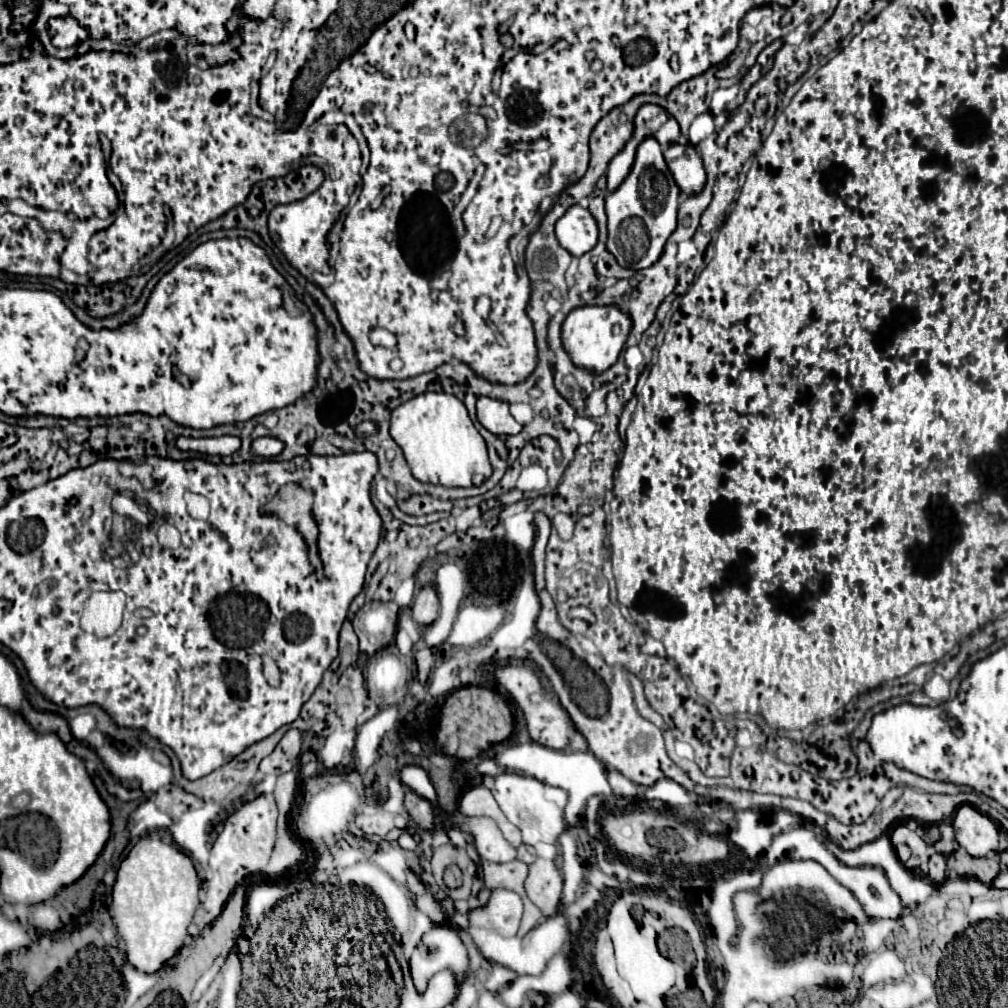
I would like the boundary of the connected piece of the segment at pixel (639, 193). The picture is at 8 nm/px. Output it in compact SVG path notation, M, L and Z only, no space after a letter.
M654 136L640 142L630 174L624 182L606 196L606 216L608 216L608 250L616 256L620 266L642 270L652 266L668 240L676 230L676 210L678 210L680 188L674 182L664 158L662 146Z

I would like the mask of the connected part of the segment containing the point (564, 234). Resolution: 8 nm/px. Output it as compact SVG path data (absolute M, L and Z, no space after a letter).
M578 204L570 206L570 210L566 210L566 214L556 222L556 238L570 254L586 254L598 242L598 226L594 216Z

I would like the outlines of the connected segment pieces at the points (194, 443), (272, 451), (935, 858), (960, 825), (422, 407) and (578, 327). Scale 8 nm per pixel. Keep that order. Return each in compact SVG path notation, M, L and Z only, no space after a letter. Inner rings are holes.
M234 435L201 438L179 436L176 448L206 455L230 456L240 448L240 438Z
M256 438L252 442L252 450L264 458L272 458L278 456L282 452L284 444L278 438Z
M932 854L930 860L928 860L928 876L940 884L946 880L946 858L942 854Z
M962 804L952 820L958 844L970 856L988 856L998 850L998 826L970 804Z
M426 392L392 412L390 436L402 448L406 462L420 482L442 486L478 486L490 478L492 466L486 442L472 424L466 406L452 394Z
M580 306L566 316L562 324L562 342L576 366L588 368L592 372L604 372L618 360L630 330L632 320L618 306Z

